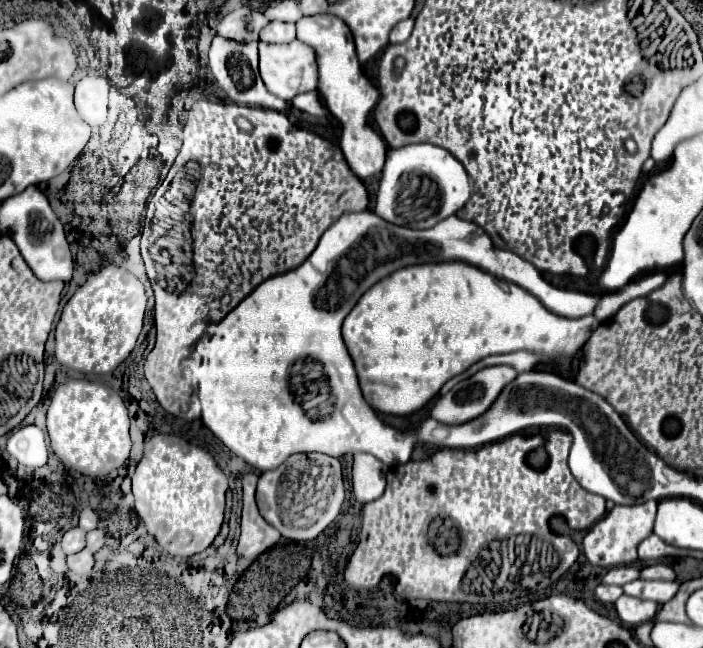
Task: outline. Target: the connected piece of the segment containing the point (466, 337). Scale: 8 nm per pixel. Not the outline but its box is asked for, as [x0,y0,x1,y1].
[342,262,600,416]

